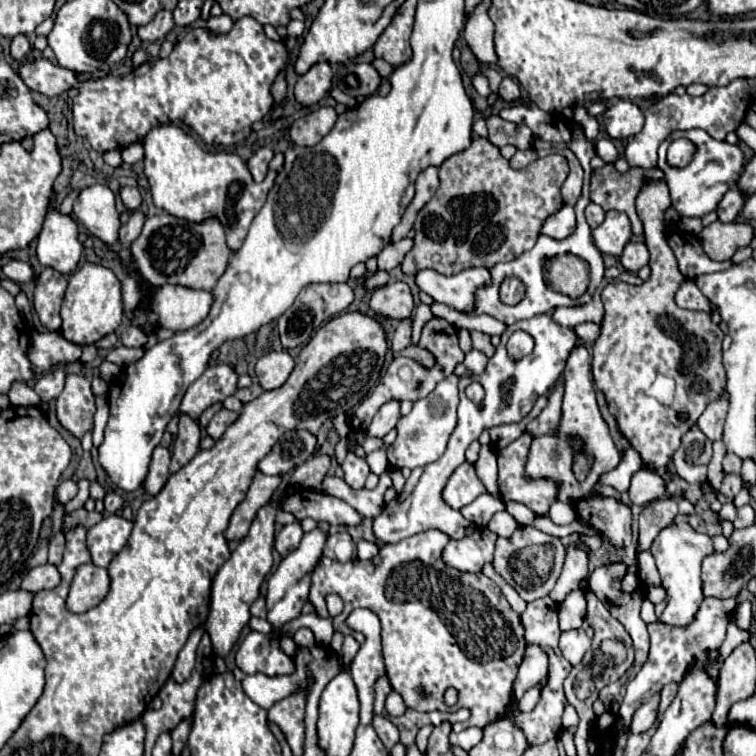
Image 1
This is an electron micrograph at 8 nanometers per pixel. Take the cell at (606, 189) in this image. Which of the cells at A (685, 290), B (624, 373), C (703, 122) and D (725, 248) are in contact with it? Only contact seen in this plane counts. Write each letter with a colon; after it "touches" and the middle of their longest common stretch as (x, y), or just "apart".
A: apart
B: touches (635, 205)
C: touches (644, 167)
D: apart

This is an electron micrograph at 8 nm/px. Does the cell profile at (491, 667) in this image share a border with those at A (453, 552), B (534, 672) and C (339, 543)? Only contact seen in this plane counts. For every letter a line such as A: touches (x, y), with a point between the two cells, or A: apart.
A: touches (462, 570)
B: touches (514, 681)
C: touches (338, 560)

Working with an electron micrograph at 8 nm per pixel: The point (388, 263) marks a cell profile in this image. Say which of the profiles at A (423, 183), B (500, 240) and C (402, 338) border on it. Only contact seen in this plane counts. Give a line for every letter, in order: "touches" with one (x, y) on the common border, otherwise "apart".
A: touches (400, 239)
B: touches (408, 251)
C: apart

